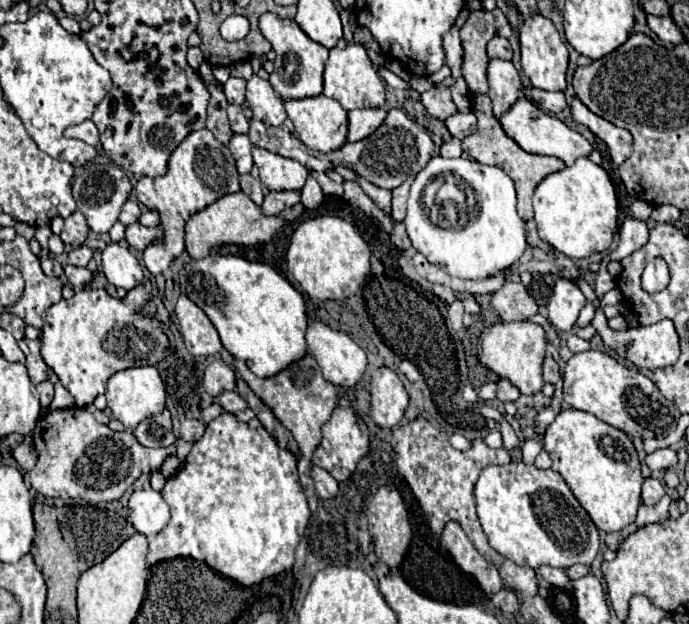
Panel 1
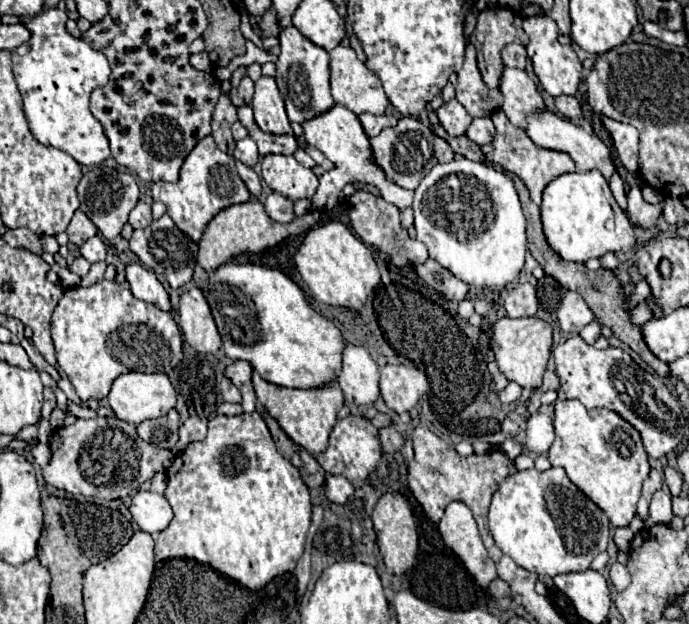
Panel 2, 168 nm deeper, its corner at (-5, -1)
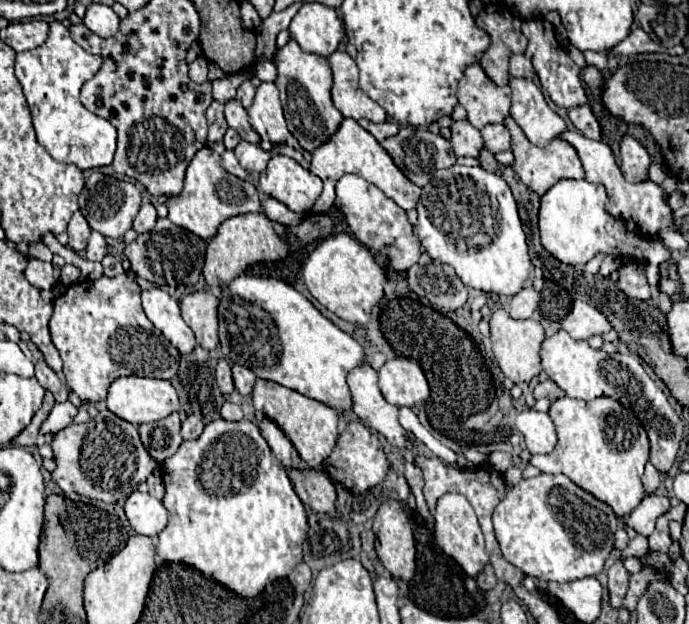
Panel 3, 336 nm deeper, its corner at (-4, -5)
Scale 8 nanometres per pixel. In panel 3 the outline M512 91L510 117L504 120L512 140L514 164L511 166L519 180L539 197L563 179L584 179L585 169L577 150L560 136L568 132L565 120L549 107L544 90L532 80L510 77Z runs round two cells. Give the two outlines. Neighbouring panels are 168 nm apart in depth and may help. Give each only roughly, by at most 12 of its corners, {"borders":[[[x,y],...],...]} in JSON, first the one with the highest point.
{"borders":[[[510,77],[510,118],[535,146],[568,132],[532,80]],[[504,120],[519,180],[539,197],[563,179],[584,179],[577,150],[561,137],[535,146]]]}

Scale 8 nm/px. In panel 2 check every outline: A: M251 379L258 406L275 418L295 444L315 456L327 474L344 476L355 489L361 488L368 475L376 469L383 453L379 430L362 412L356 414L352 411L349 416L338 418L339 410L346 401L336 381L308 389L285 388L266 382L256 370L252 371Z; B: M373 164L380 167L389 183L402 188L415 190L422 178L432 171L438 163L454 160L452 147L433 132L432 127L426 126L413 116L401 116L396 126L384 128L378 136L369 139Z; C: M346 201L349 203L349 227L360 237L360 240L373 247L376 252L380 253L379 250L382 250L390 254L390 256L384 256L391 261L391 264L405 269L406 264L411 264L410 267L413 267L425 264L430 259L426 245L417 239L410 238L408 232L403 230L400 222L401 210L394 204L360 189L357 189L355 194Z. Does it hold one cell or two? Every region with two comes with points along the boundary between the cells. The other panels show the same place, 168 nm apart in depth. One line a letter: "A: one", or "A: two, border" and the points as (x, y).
A: two, border (338, 418), (330, 430), (328, 445), (315, 457)
B: one
C: one

